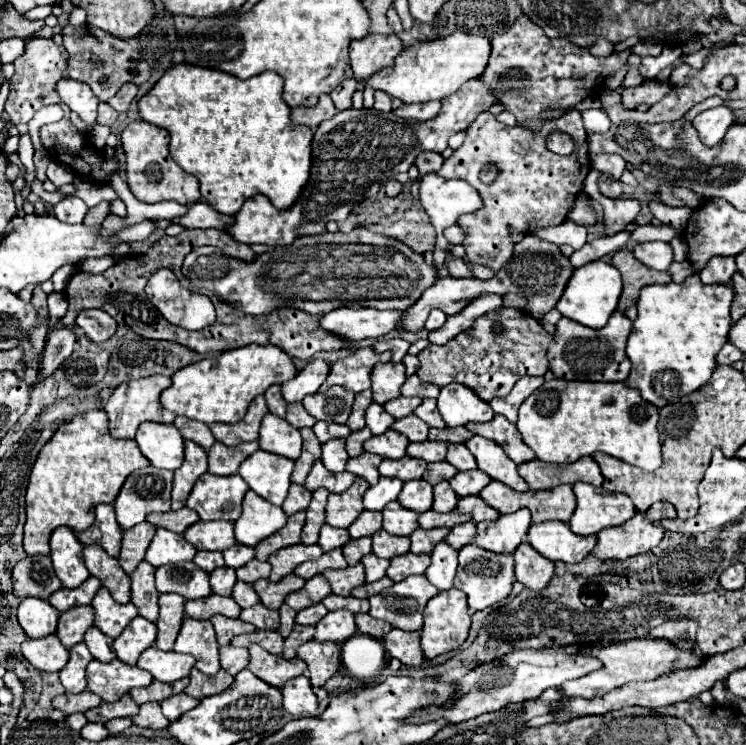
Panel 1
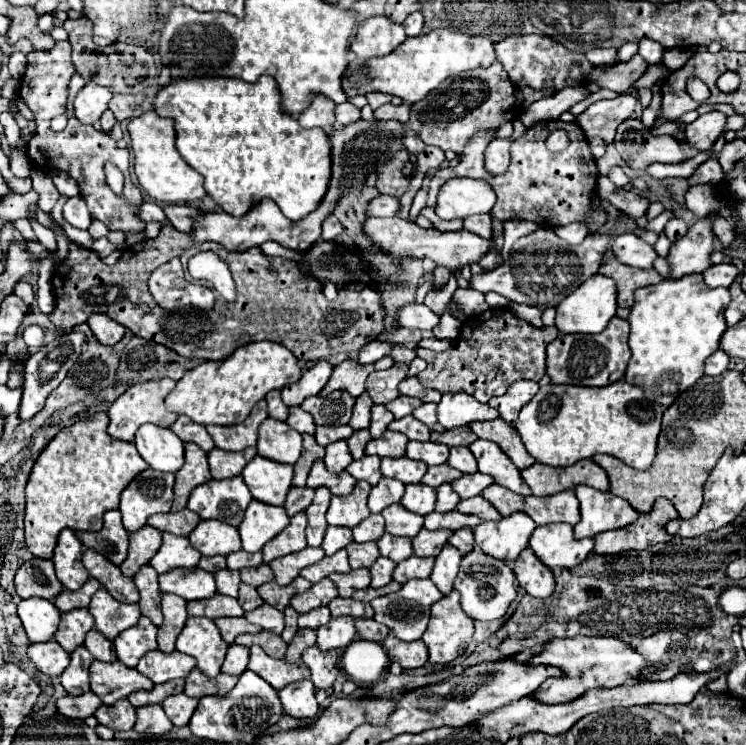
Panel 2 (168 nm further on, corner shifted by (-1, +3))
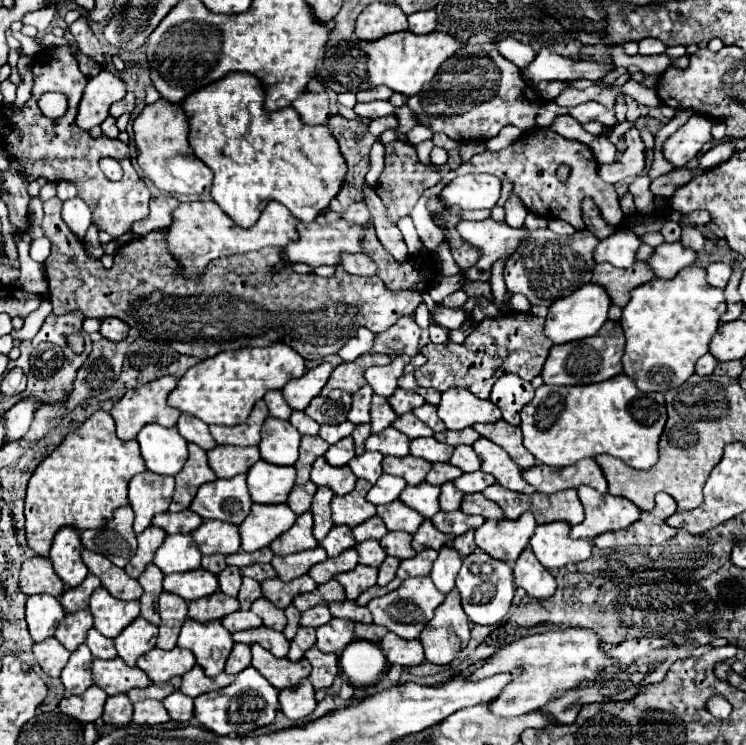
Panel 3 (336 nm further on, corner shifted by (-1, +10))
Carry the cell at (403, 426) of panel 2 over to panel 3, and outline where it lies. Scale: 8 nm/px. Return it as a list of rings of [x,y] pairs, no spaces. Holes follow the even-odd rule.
[[[412,412],[398,416],[398,420],[392,426],[398,428],[402,434],[406,434],[410,440],[422,438],[422,436],[432,436],[432,430],[424,422],[420,422]]]

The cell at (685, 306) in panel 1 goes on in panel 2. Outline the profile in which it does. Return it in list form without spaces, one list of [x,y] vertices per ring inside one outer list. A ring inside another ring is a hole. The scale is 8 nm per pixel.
[[[702,275],[664,279],[658,285],[638,289],[628,317],[628,347],[632,357],[626,381],[644,387],[646,399],[668,407],[680,391],[704,375],[704,361],[720,347],[720,339],[728,327],[724,319],[728,303],[730,291],[726,287],[710,289],[704,285]]]

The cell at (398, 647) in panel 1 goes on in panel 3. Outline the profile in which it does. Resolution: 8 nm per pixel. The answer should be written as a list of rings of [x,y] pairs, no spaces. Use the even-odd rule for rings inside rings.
[[[388,632],[380,642],[382,652],[390,664],[398,664],[404,668],[418,666],[424,662],[424,650],[418,640],[404,640],[392,632]]]

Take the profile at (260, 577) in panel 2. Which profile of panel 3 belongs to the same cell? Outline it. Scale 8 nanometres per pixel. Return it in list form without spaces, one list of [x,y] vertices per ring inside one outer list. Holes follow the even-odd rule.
[[[252,564],[242,568],[242,576],[254,578],[256,582],[264,582],[268,578],[274,578],[274,568],[270,564]]]

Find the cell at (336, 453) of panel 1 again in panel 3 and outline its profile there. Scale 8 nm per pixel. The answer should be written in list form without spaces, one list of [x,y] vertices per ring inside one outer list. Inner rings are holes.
[[[348,436],[348,438],[342,438],[340,442],[332,444],[328,448],[328,452],[324,454],[324,458],[332,466],[346,466],[354,458],[354,442],[352,442],[352,438]]]

